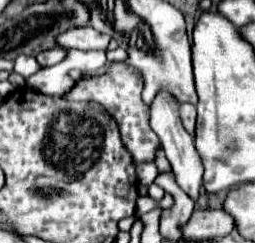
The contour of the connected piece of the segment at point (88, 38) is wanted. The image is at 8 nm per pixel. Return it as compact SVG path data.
M77 27L77 29L69 29L67 33L61 33L57 37L59 45L63 45L65 49L107 49L111 35L99 33L93 27Z

